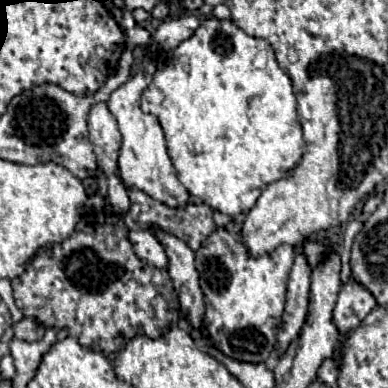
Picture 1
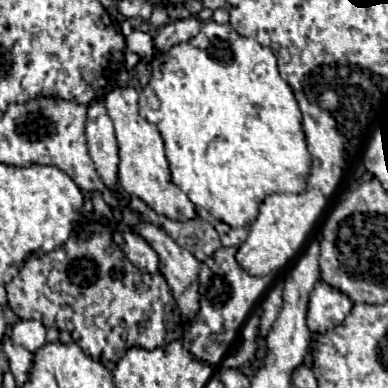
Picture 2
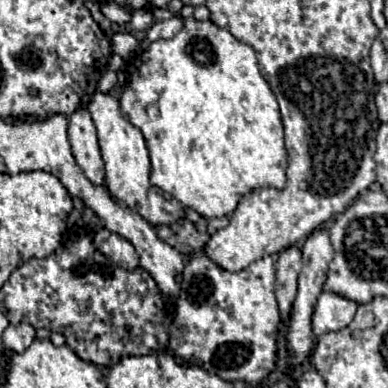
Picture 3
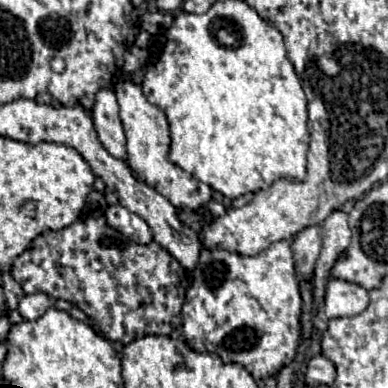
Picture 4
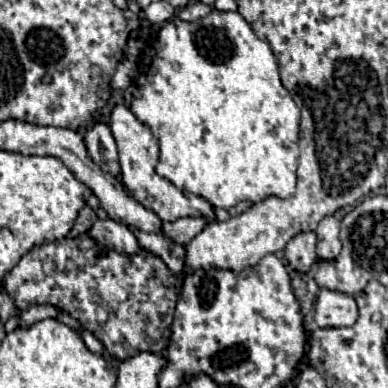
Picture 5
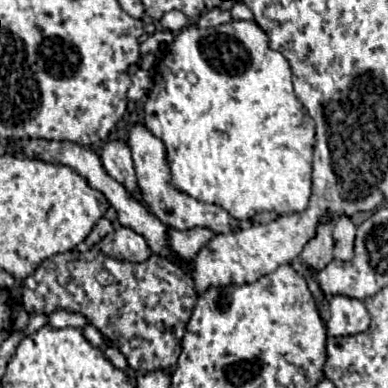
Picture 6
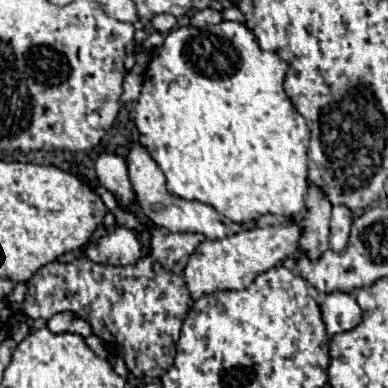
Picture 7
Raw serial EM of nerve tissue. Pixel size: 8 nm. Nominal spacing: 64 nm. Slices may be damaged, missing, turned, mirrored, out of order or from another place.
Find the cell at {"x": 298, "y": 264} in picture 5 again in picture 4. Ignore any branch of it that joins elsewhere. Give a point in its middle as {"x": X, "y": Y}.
{"x": 307, "y": 248}

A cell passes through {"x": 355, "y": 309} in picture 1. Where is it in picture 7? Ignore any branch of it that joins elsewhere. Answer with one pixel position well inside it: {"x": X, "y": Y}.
{"x": 342, "y": 313}

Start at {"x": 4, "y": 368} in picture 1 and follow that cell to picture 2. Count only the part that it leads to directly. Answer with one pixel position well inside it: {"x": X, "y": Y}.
{"x": 11, "y": 387}

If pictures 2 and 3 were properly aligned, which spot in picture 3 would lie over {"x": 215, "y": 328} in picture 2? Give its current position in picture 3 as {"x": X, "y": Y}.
{"x": 203, "y": 325}

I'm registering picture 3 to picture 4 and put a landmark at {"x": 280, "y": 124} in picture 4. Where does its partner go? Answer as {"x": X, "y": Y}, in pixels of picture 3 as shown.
{"x": 256, "y": 141}

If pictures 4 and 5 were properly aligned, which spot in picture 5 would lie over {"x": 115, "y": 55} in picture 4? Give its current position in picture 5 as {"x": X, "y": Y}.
{"x": 106, "y": 69}

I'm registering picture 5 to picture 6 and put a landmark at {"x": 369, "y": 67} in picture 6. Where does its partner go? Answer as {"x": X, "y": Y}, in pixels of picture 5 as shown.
{"x": 354, "y": 58}

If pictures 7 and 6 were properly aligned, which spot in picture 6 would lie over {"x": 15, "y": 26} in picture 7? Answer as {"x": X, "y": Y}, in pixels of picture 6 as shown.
{"x": 25, "y": 18}

